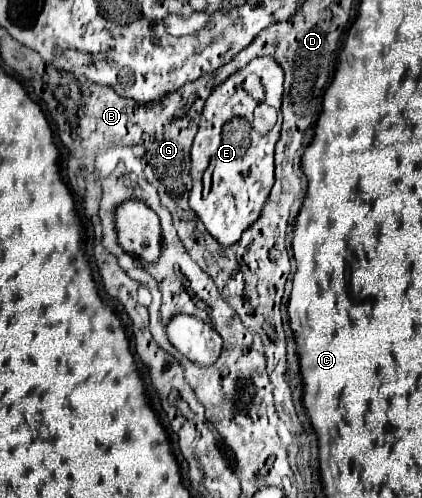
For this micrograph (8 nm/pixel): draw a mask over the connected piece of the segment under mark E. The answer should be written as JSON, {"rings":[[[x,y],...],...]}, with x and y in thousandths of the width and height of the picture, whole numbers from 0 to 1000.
{"rings":[[[609,116],[566,145],[547,149],[486,205],[472,265],[453,297],[457,382],[448,394],[448,414],[476,438],[491,466],[524,490],[524,498],[571,482],[571,470],[618,434],[618,422],[637,398],[647,373],[647,301],[661,281],[666,233],[633,273],[614,273],[595,245],[600,221],[614,205],[633,205],[661,221],[666,193],[671,141],[647,116]]]}

